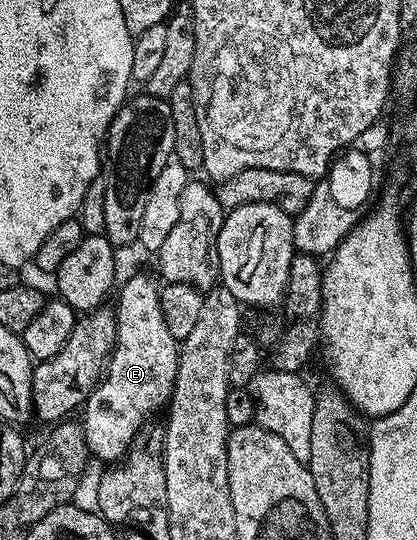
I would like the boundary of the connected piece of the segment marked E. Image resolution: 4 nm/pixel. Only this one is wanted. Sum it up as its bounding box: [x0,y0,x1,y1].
[80,275,180,460]

